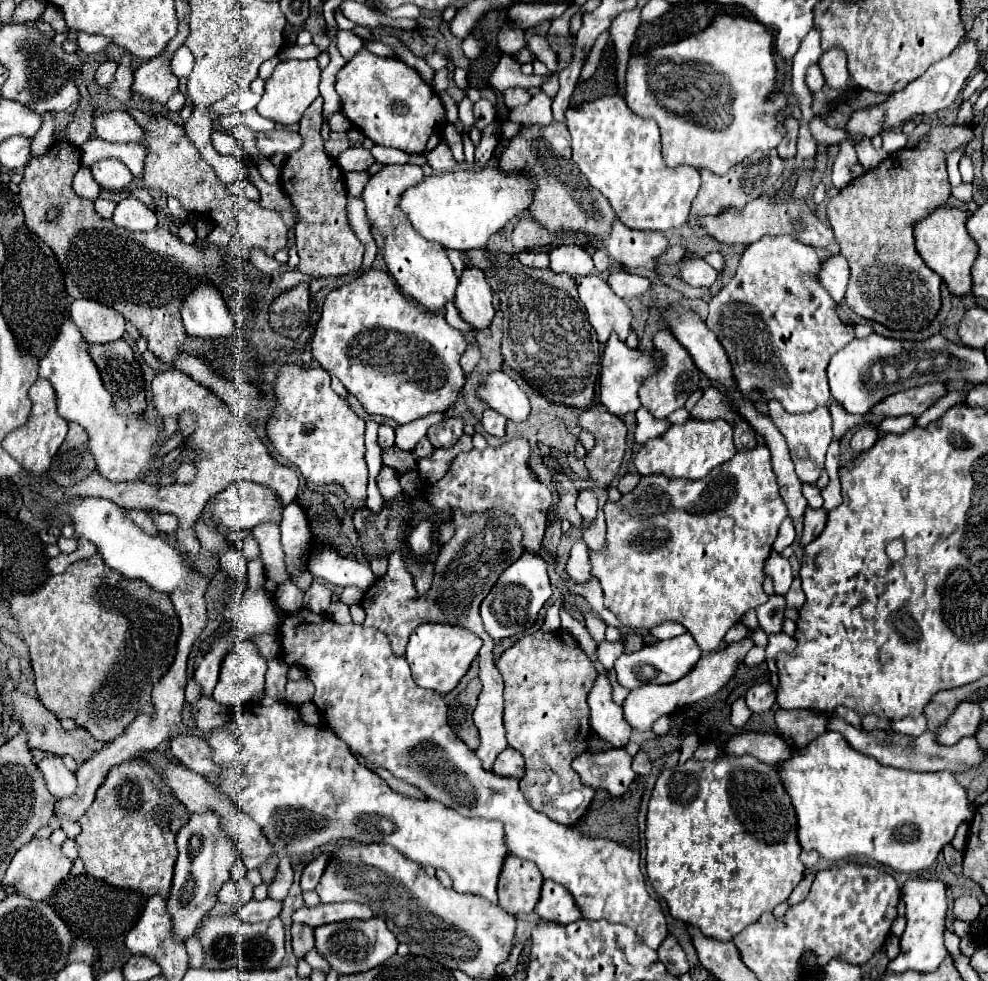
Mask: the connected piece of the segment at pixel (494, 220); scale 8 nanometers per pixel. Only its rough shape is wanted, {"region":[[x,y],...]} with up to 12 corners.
{"region":[[522,170],[426,176],[400,208],[416,232],[460,252],[530,212]]}

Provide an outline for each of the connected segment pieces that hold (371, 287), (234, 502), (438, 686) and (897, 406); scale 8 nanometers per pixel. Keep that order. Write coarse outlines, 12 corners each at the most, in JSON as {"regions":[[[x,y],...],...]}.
{"regions":[[[376,268],[328,294],[314,360],[368,414],[446,412],[464,332]],[[234,482],[210,502],[230,530],[280,518],[274,492]],[[420,624],[406,660],[414,682],[448,694],[482,640],[466,628]],[[944,382],[924,384],[888,396],[874,416],[920,416],[946,396]]]}

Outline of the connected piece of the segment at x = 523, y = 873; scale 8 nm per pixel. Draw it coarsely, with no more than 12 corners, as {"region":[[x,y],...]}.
{"region":[[508,856],[498,882],[506,912],[532,912],[544,876]]}

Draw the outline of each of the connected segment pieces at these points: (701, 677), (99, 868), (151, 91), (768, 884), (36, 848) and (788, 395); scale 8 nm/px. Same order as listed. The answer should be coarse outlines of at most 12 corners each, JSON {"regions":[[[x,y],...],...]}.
{"regions":[[[754,646],[704,654],[672,684],[644,684],[624,704],[634,730],[716,694]],[[148,762],[108,772],[86,874],[166,900],[190,812]],[[170,54],[134,70],[132,92],[166,104],[178,90]],[[750,754],[664,768],[648,882],[732,940],[804,876],[796,810]],[[32,838],[10,860],[2,884],[50,900],[72,860]],[[764,236],[706,318],[738,388],[812,412],[854,324],[822,258]]]}

